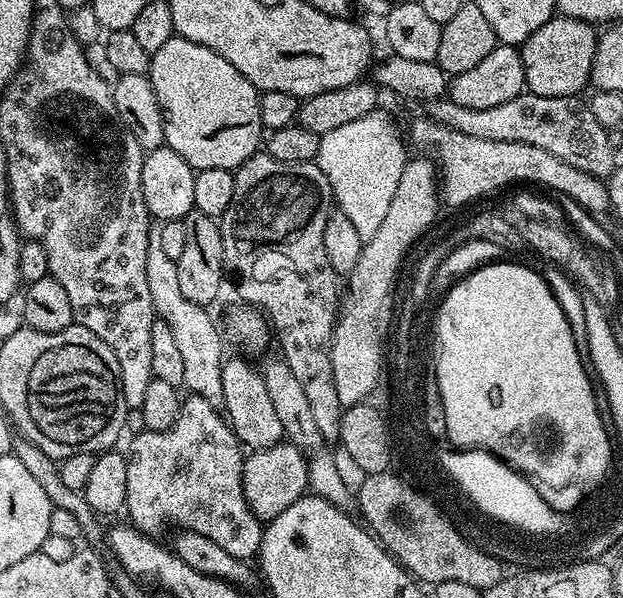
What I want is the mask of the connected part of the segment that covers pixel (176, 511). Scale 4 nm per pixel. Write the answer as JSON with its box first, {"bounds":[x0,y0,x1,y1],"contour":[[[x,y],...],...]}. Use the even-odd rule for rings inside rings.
{"bounds":[126,396,264,559],"contour":[[[188,396],[183,399],[182,410],[170,429],[141,429],[126,449],[127,521],[149,536],[155,535],[156,526],[163,522],[176,526],[181,522],[220,522],[218,545],[231,552],[237,549],[236,522],[240,522],[239,557],[255,559],[264,539],[264,526],[243,499],[245,451],[215,405]]]}

